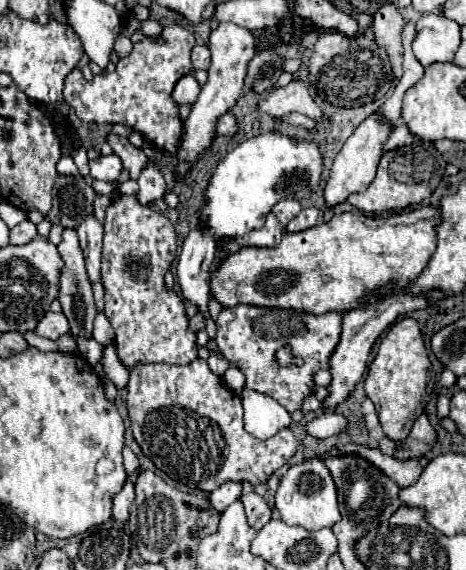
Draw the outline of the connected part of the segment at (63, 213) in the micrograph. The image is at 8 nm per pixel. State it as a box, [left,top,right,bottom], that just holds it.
[28,175,94,229]

